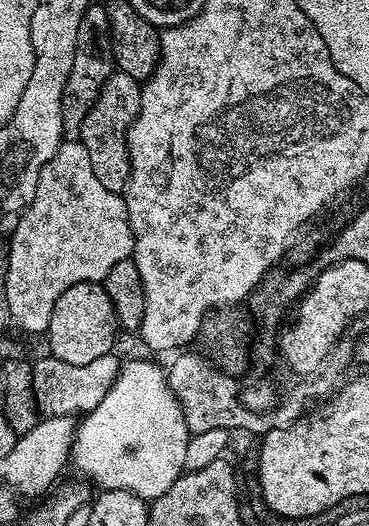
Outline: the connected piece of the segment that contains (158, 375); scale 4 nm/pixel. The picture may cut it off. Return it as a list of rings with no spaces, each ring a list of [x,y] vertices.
[[[129,361],[126,365],[124,362],[107,395],[103,395],[100,403],[80,418],[71,465],[86,473],[95,484],[101,485],[97,487],[102,490],[131,491],[136,497],[144,497],[146,502],[151,503],[186,472],[184,460],[190,436],[181,404],[169,386],[166,370],[160,369],[153,361]]]

